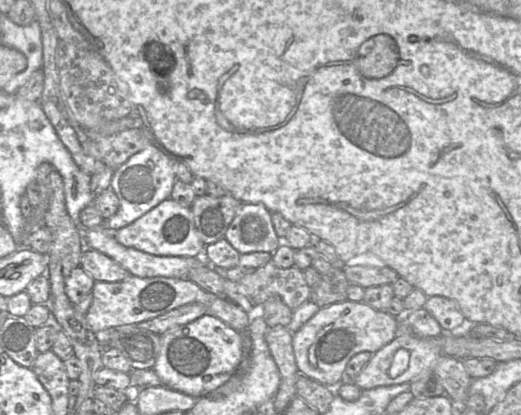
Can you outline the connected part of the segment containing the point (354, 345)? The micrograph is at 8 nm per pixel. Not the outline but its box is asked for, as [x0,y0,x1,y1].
[292,300,403,392]

